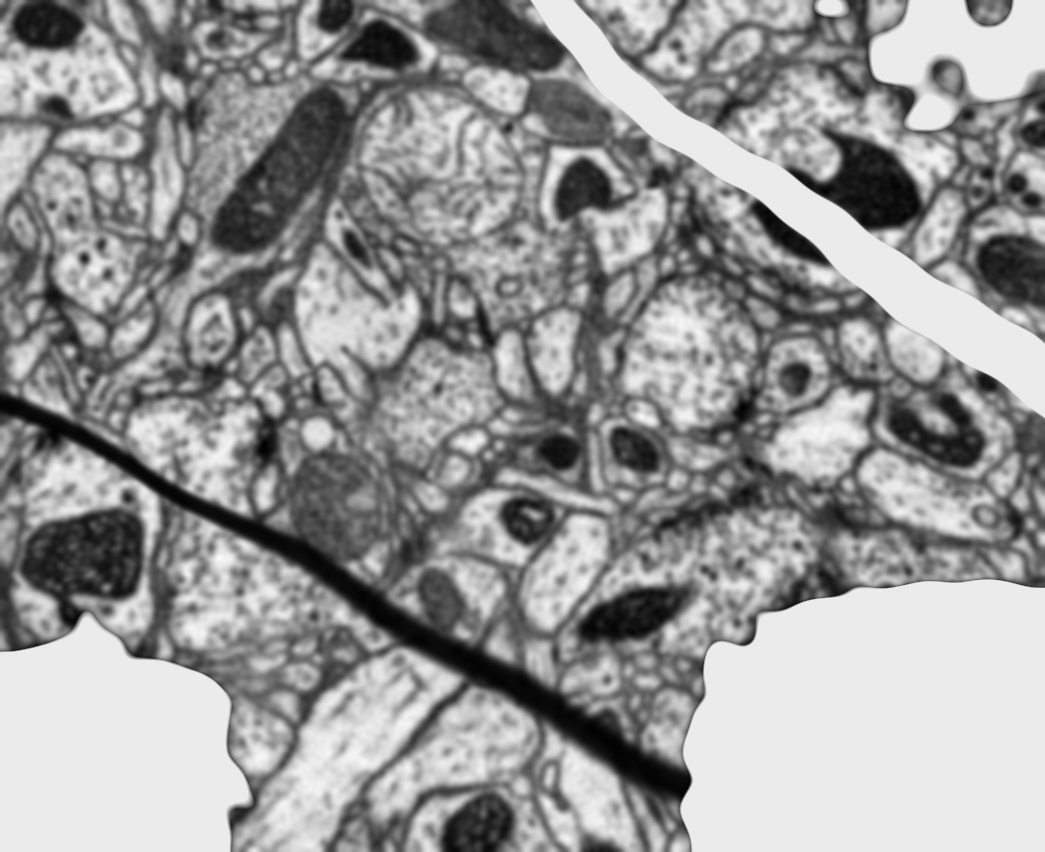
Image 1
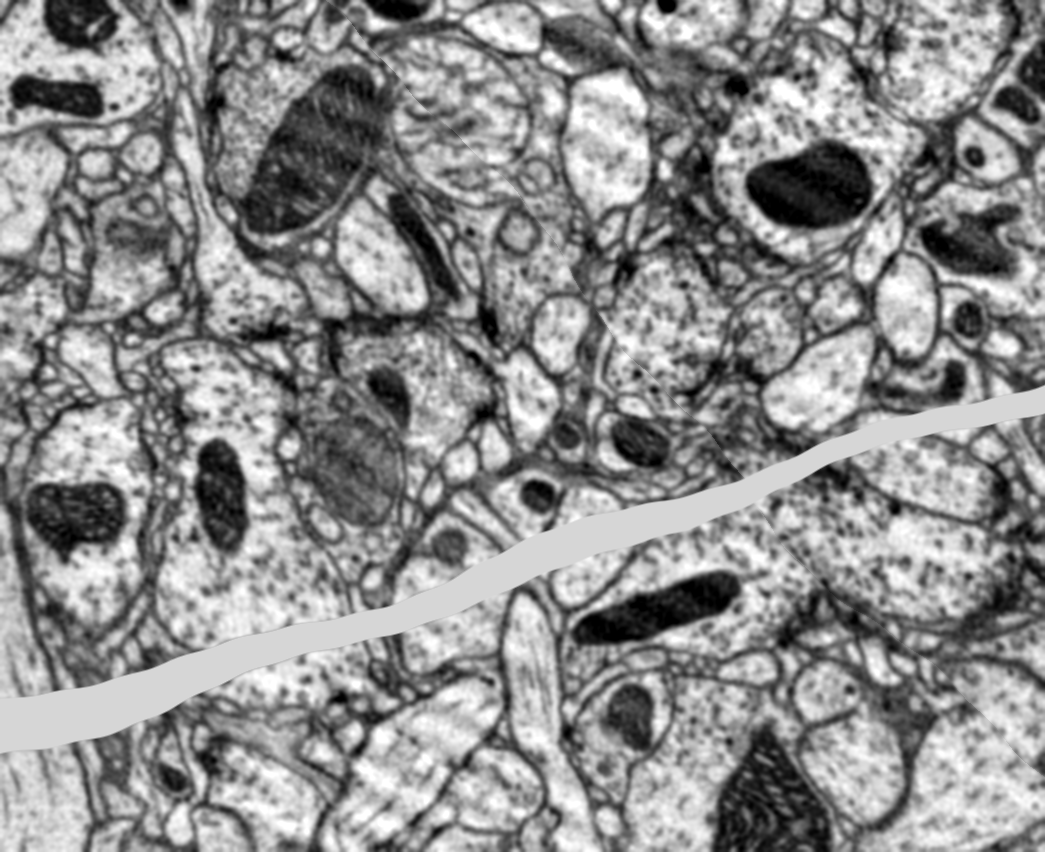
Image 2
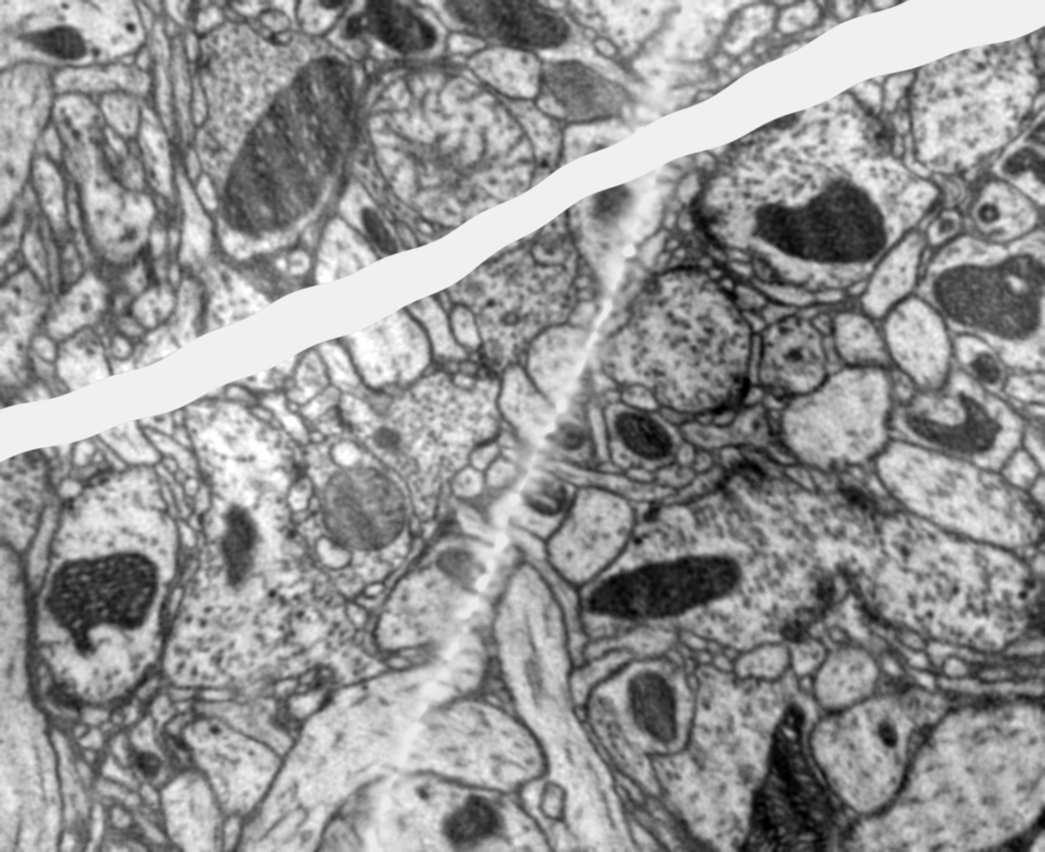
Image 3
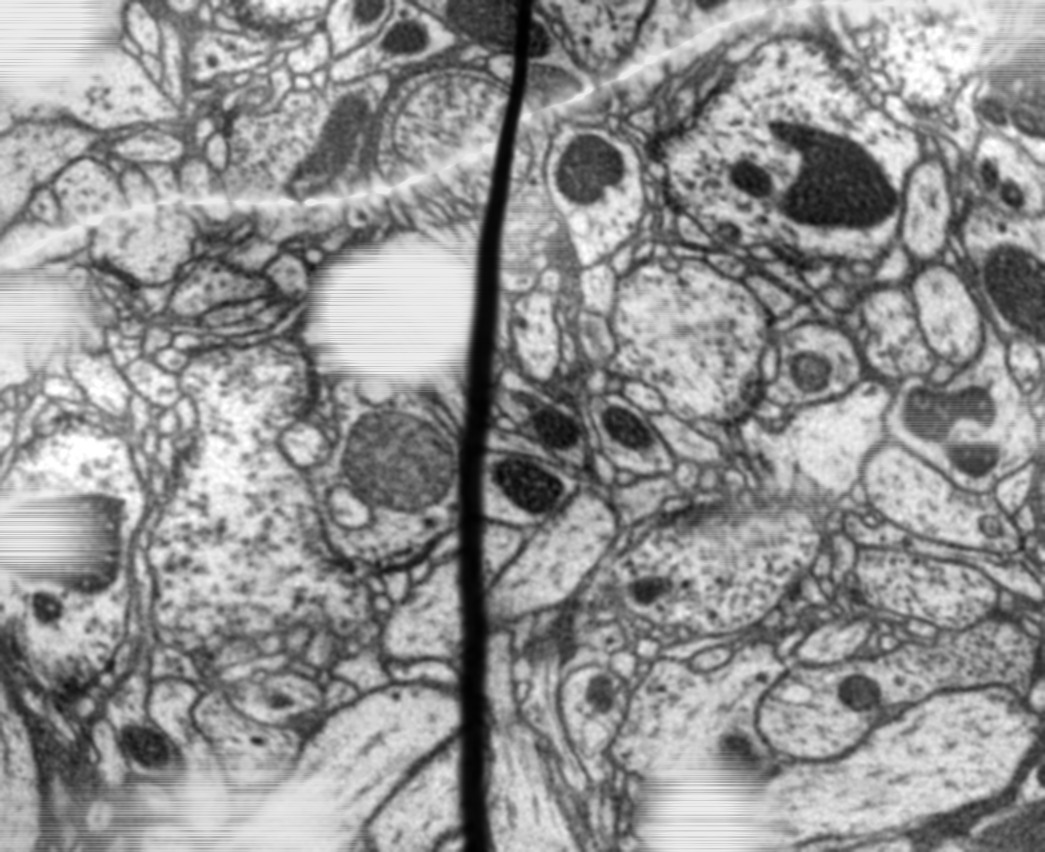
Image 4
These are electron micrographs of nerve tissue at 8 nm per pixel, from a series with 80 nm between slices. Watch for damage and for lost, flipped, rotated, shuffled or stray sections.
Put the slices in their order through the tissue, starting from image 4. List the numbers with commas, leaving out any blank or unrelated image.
4, 1, 3, 2

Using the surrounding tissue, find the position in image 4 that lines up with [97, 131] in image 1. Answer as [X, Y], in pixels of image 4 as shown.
[127, 140]

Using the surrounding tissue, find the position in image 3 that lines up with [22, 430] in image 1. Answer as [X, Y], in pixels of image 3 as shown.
[68, 476]

